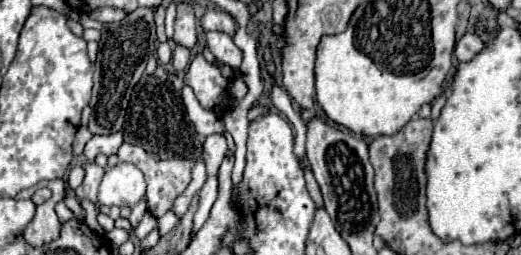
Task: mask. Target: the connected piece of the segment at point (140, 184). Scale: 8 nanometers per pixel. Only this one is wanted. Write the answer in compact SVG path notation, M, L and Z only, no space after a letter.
M118 163L116 167L106 169L98 193L98 203L132 209L136 203L144 199L144 195L146 195L144 173L132 163Z

